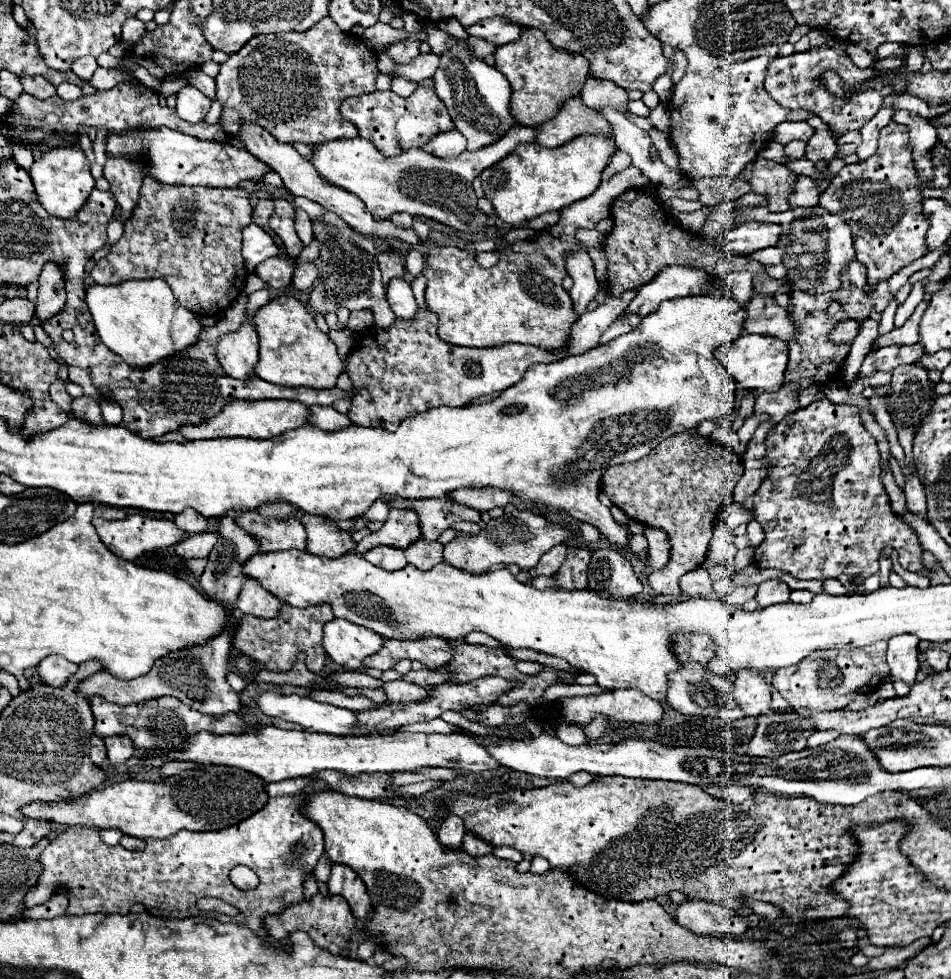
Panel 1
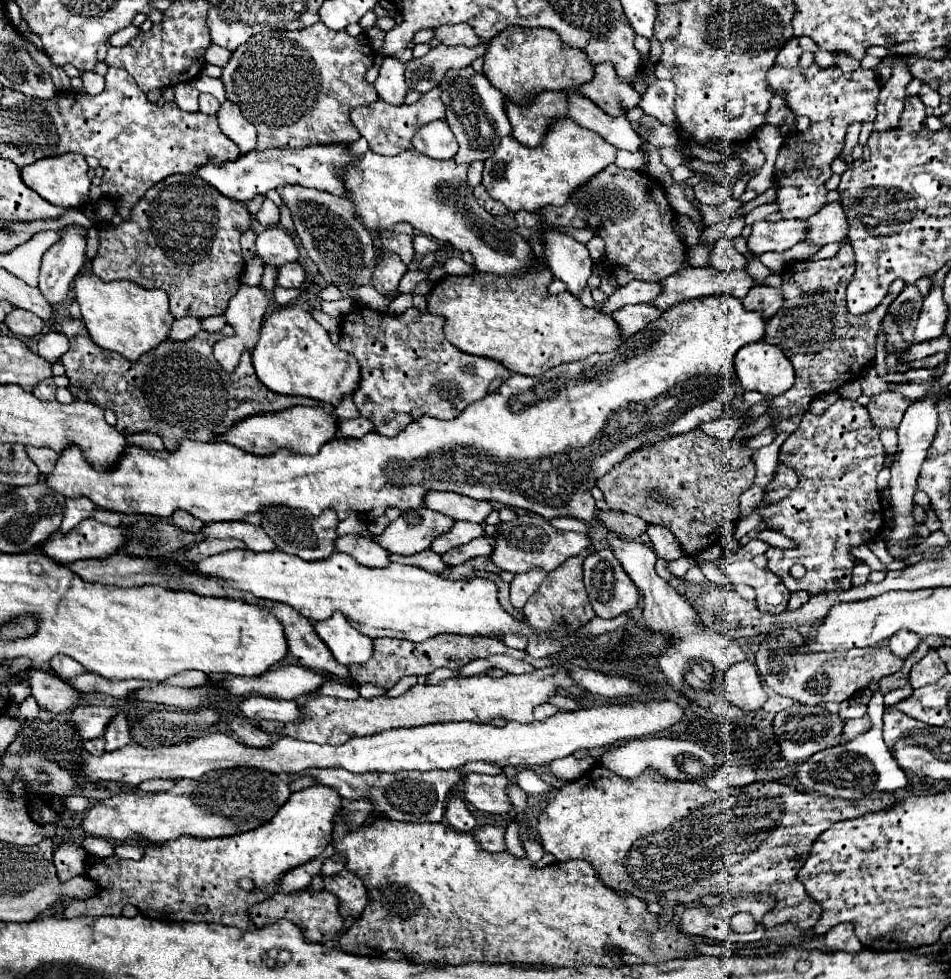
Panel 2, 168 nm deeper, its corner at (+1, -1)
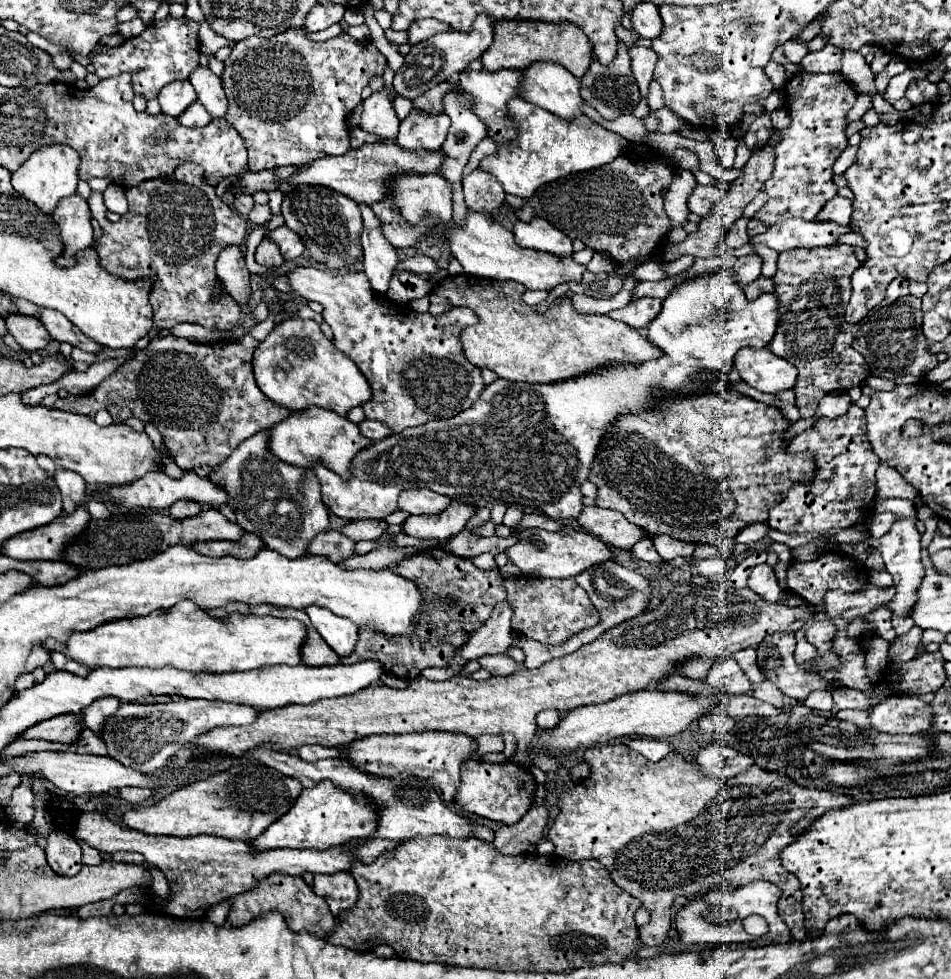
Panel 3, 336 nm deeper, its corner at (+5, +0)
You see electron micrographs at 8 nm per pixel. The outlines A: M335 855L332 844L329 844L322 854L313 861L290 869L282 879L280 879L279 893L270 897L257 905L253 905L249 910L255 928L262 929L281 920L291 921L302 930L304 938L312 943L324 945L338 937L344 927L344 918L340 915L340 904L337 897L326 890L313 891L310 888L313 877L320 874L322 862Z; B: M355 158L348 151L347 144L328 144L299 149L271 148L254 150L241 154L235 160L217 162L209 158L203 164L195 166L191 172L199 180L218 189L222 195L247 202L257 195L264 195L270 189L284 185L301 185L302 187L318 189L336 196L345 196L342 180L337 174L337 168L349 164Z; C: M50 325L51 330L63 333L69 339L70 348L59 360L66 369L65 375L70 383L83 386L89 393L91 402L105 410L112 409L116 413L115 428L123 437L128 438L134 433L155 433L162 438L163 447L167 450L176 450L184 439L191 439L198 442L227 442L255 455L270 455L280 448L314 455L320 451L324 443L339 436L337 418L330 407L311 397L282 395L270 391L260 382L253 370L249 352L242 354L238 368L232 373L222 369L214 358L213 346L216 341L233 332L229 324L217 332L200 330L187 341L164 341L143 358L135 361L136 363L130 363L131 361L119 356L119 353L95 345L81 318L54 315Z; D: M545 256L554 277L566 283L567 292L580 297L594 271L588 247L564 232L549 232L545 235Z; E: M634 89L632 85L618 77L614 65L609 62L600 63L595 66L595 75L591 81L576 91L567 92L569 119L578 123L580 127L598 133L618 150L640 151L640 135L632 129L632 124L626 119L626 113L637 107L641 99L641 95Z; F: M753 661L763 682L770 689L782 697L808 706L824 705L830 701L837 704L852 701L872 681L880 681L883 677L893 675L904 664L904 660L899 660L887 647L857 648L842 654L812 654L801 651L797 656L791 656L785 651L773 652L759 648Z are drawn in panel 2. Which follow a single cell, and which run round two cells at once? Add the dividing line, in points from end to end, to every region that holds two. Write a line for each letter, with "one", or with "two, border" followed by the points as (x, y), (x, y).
A: two, border (309, 888), (294, 891), (279, 892)
B: one
C: two, border (323, 405), (294, 405), (272, 412), (249, 414), (220, 432), (215, 439)
D: one
E: two, border (576, 91), (589, 98), (599, 108), (612, 116), (625, 116)
F: one

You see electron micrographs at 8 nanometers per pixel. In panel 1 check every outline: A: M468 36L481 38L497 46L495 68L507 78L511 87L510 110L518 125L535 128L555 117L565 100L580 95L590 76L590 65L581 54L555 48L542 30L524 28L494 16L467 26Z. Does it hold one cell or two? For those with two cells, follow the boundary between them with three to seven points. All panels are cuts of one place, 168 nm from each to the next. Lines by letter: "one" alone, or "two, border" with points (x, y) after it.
A: two, border (522, 27), (517, 39), (497, 46)

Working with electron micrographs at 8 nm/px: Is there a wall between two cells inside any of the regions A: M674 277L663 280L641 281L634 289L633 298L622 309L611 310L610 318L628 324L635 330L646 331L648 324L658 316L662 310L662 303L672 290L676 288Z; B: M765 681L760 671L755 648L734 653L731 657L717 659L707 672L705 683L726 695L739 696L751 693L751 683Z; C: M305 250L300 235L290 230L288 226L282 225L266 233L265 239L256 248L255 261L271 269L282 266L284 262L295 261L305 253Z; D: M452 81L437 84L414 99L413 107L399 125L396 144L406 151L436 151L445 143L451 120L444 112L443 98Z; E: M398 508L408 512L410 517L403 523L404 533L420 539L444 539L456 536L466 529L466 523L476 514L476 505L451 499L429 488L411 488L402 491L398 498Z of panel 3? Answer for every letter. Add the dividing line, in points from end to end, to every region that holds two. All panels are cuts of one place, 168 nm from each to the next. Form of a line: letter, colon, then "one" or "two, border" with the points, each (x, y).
A: two, border (633, 297), (648, 295), (663, 300)
B: two, border (731, 656), (741, 669), (750, 683)
C: two, border (265, 239), (271, 239), (277, 245), (285, 261)
D: two, border (413, 107), (433, 112), (443, 111)
E: two, border (451, 499), (445, 508), (436, 513), (410, 515)

